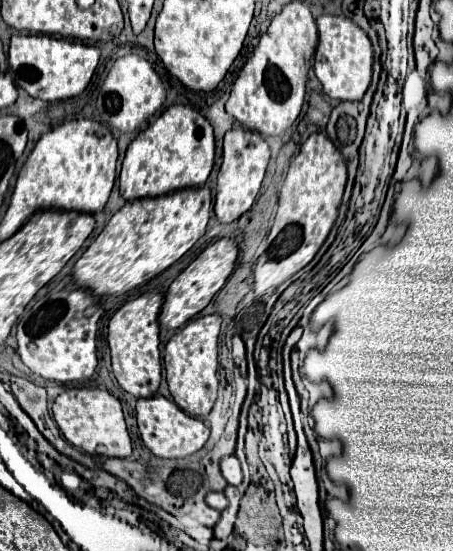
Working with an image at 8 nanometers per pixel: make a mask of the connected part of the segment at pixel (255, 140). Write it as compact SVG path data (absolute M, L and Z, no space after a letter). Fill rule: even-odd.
M233 127L225 133L223 163L217 175L217 195L215 195L215 215L219 223L233 223L245 211L251 209L259 193L261 181L265 177L269 155L271 155L269 145L257 131L249 131L245 127Z

